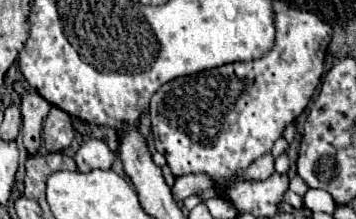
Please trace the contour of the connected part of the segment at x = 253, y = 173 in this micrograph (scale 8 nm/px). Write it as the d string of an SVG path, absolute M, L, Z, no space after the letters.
M263 155L263 157L259 157L259 159L255 159L247 169L241 169L241 171L237 171L235 175L237 177L241 177L241 179L245 179L245 181L263 181L263 179L267 179L275 169L273 169L273 155Z

